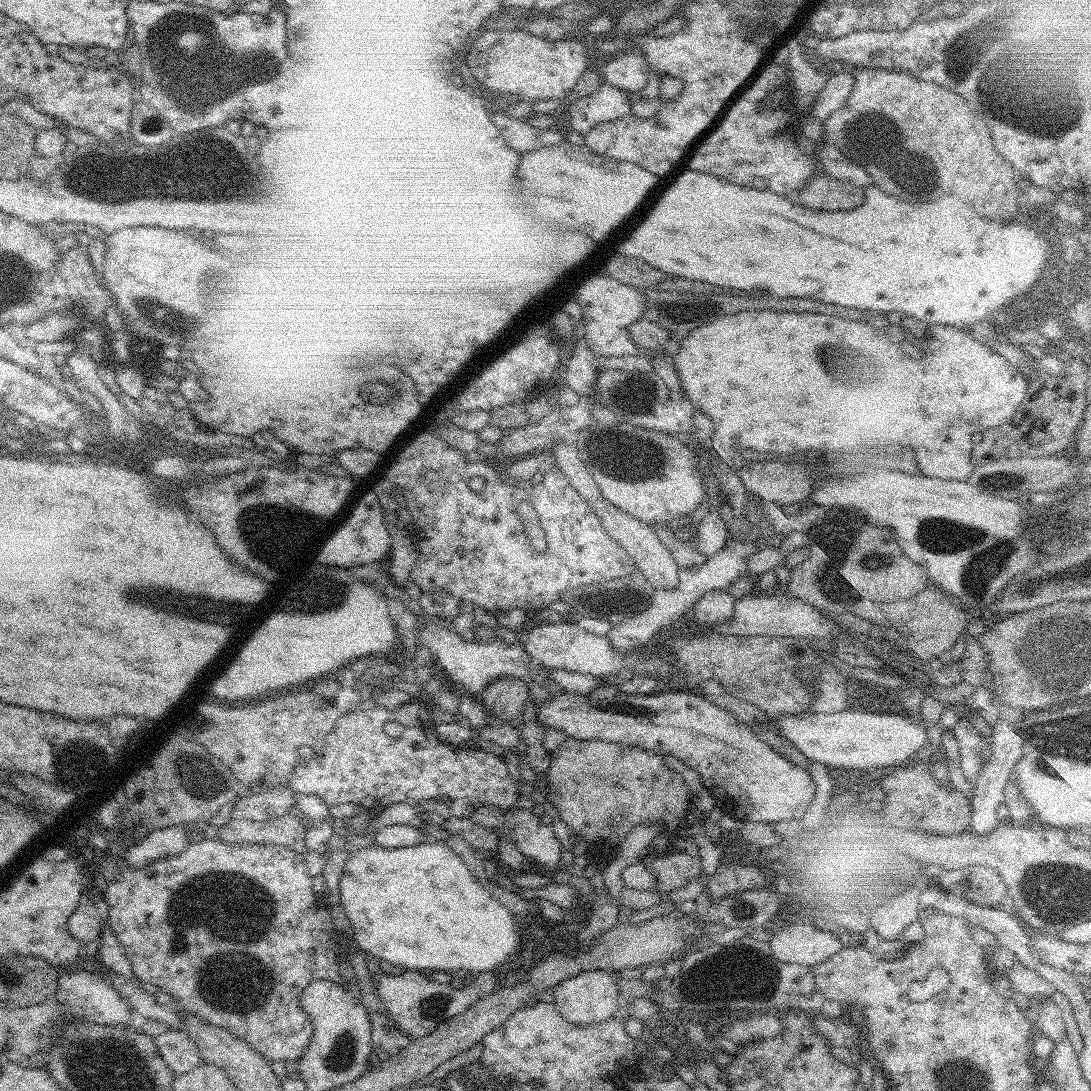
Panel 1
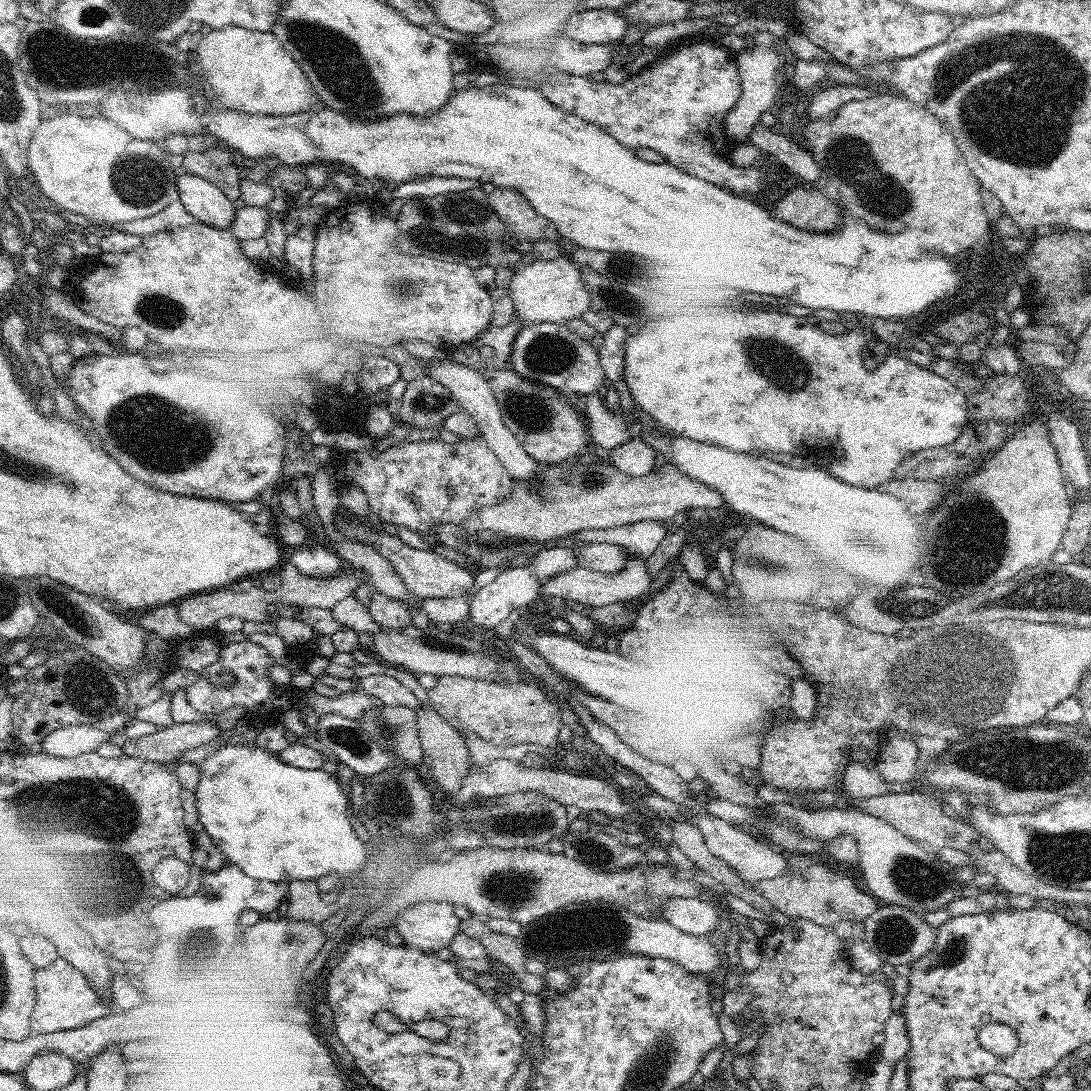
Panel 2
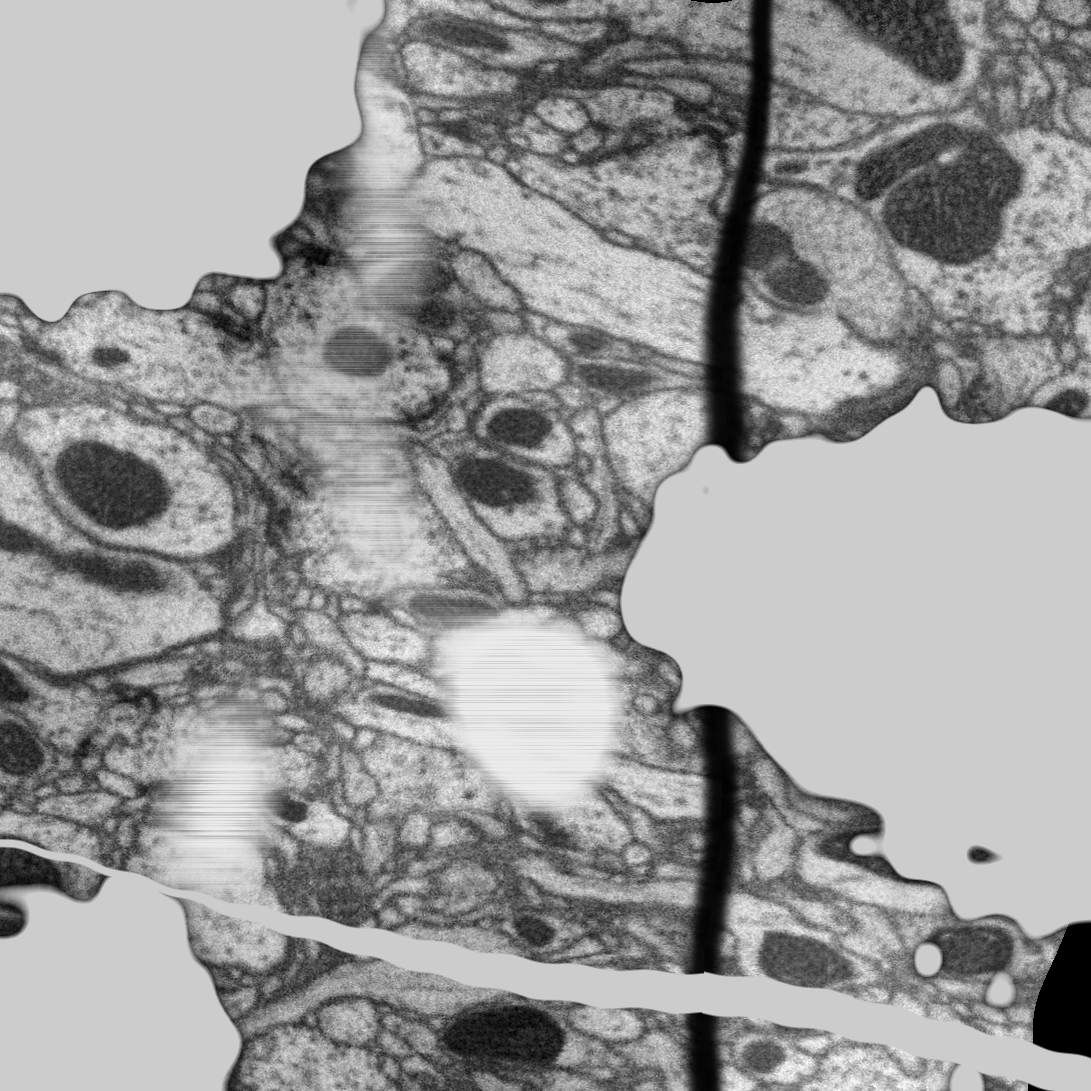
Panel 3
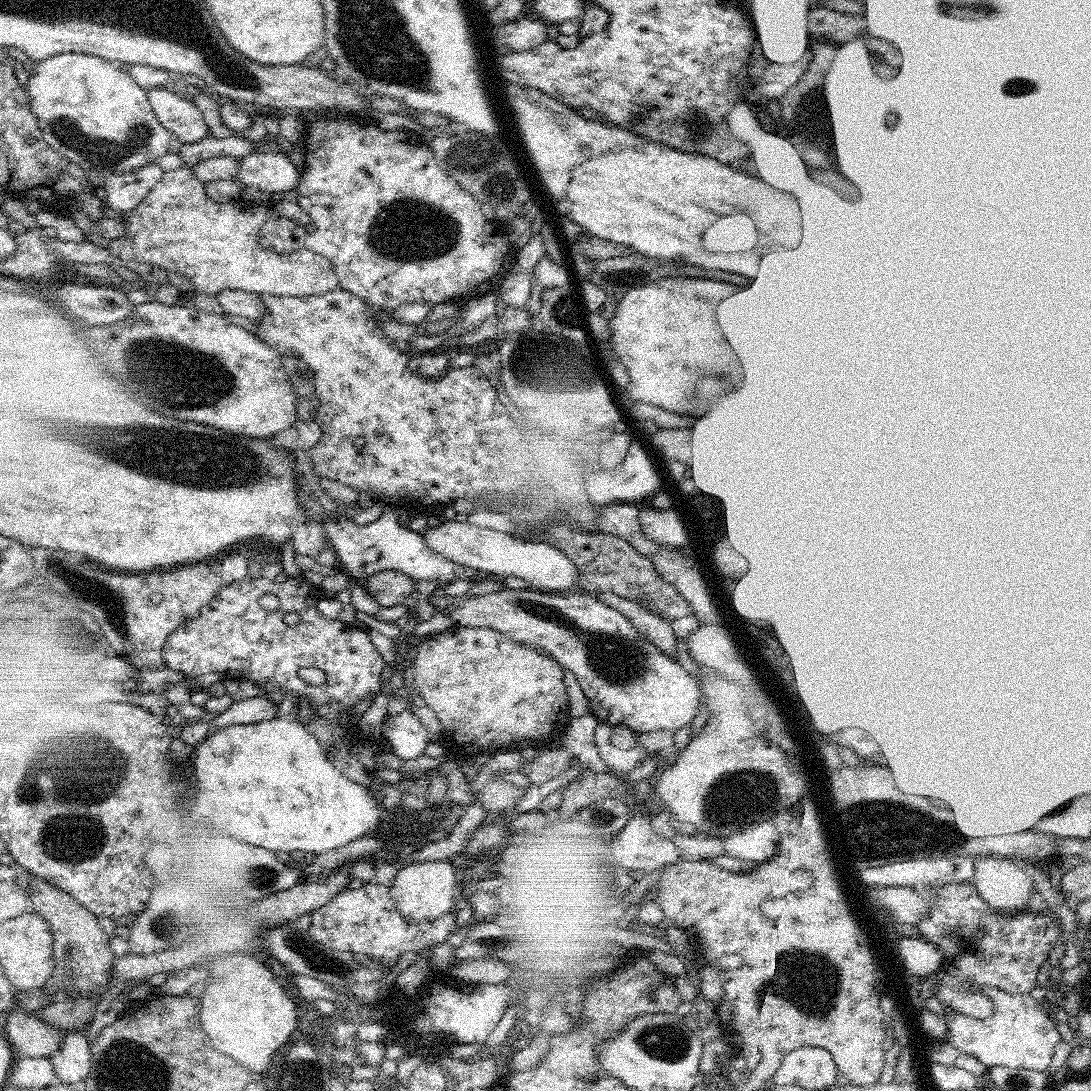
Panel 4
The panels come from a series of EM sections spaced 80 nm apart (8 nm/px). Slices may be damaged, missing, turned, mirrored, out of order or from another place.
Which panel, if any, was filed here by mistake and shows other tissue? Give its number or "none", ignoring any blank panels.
none

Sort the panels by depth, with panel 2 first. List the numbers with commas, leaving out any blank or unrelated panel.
2, 3, 1, 4

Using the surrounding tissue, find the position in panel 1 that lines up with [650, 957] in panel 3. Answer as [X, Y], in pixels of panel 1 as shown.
[841, 914]

